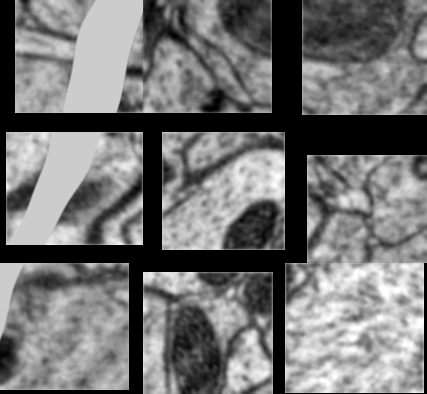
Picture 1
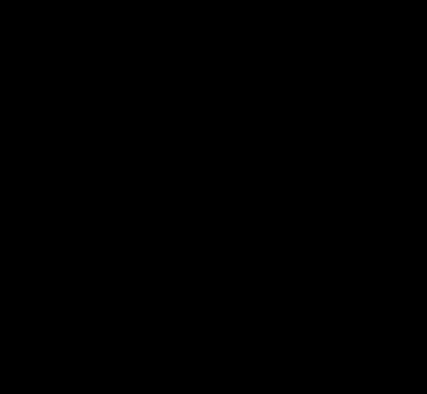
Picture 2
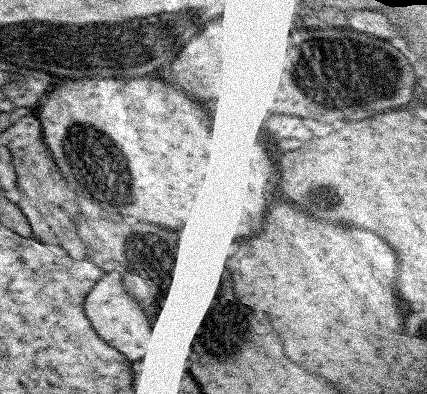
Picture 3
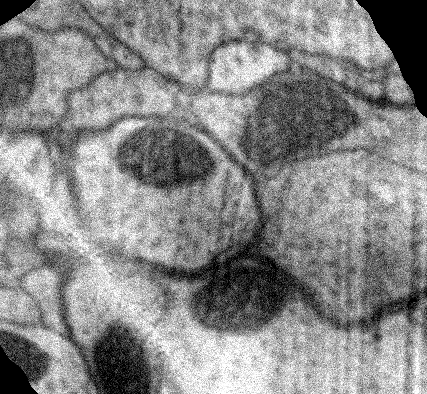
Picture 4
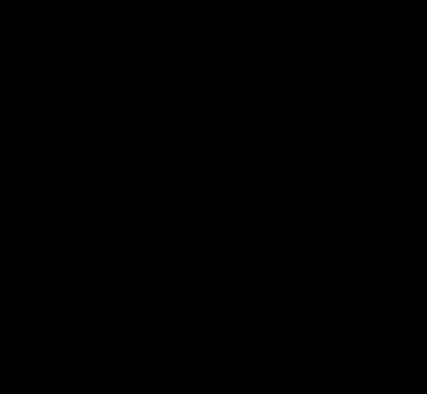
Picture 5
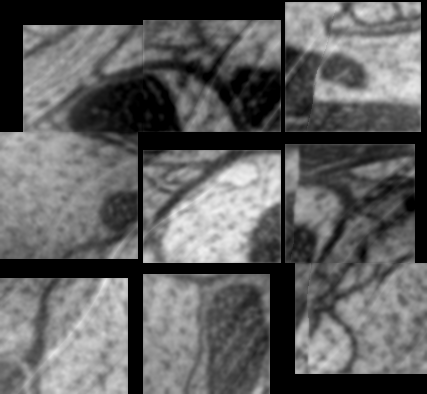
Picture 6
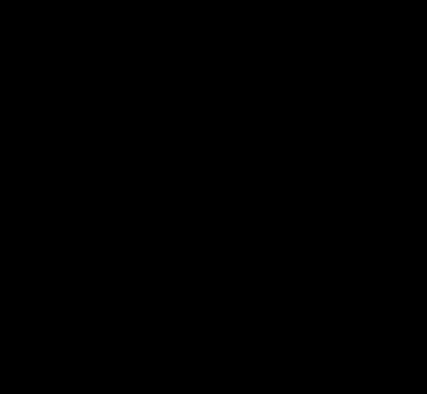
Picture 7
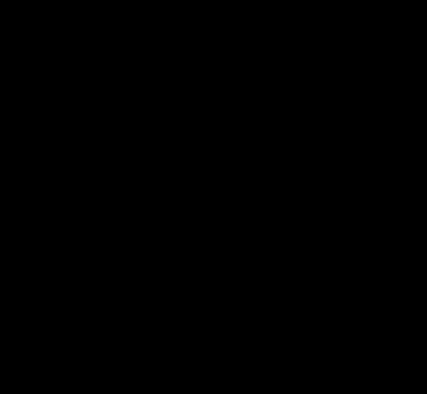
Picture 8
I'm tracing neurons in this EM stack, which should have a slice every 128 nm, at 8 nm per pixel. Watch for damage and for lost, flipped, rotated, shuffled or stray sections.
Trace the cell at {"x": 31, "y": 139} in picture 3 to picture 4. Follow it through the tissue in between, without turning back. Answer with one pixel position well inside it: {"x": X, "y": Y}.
{"x": 142, "y": 92}

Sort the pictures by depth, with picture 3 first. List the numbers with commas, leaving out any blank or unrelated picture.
3, 6, 4, 1

